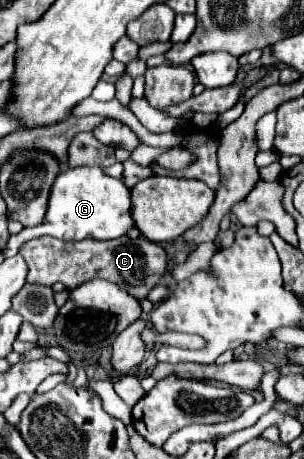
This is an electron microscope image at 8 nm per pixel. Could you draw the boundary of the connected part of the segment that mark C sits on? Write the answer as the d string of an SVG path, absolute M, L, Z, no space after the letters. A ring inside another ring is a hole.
M37 237L27 241L19 253L29 265L29 275L27 283L37 283L37 285L53 285L55 281L61 281L67 289L75 289L91 279L107 279L111 283L117 283L123 291L137 299L147 299L149 291L169 273L167 269L167 253L161 245L139 237L139 239L129 239L119 237L111 241L95 241L95 239L85 239L81 243L71 243L71 241L59 241L51 237Z

